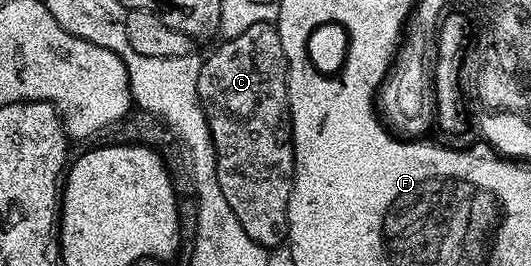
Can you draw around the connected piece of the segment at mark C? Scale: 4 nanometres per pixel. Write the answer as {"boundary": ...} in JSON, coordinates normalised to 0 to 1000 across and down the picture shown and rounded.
{"boundary":[[[497,83],[473,94],[471,109],[450,128],[448,139],[422,147],[416,165],[416,177],[394,222],[386,218],[379,233],[377,271],[373,274],[373,365],[380,410],[388,425],[388,455],[395,470],[395,515],[403,530],[411,695],[418,695],[418,729],[426,737],[433,786],[441,786],[441,816],[448,816],[456,861],[463,861],[463,876],[471,876],[471,891],[478,891],[478,906],[486,906],[486,921],[520,936],[542,895],[542,759],[550,722],[550,662],[557,654],[554,545],[550,538],[550,429],[542,376],[542,233],[539,229],[539,199],[531,184],[531,139],[522,124],[510,83]]]}

